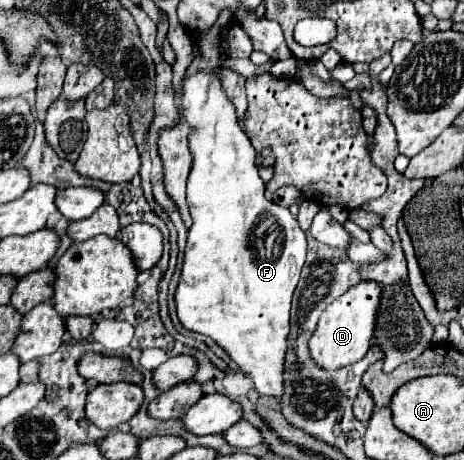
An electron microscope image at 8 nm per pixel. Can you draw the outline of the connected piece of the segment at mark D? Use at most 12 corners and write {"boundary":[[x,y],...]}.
{"boundary":[[361,281],[319,317],[309,341],[323,369],[371,347],[383,285]]}

